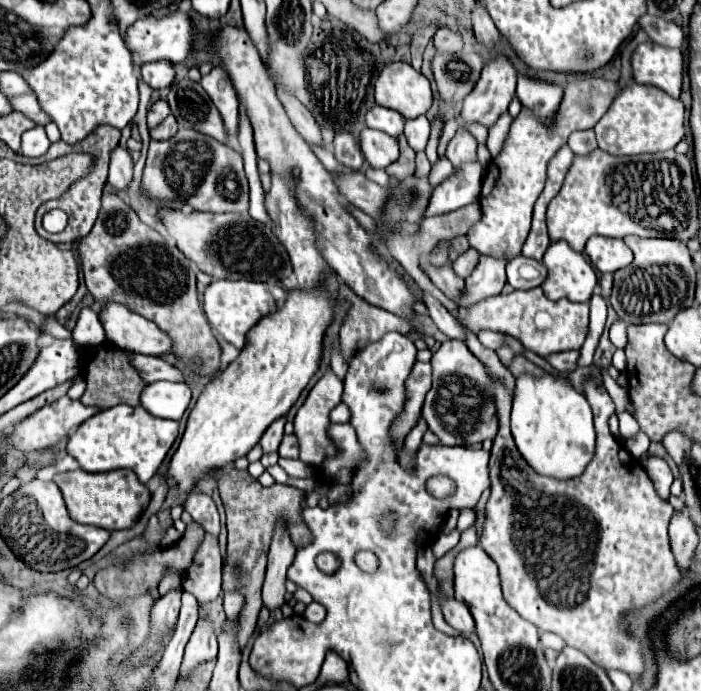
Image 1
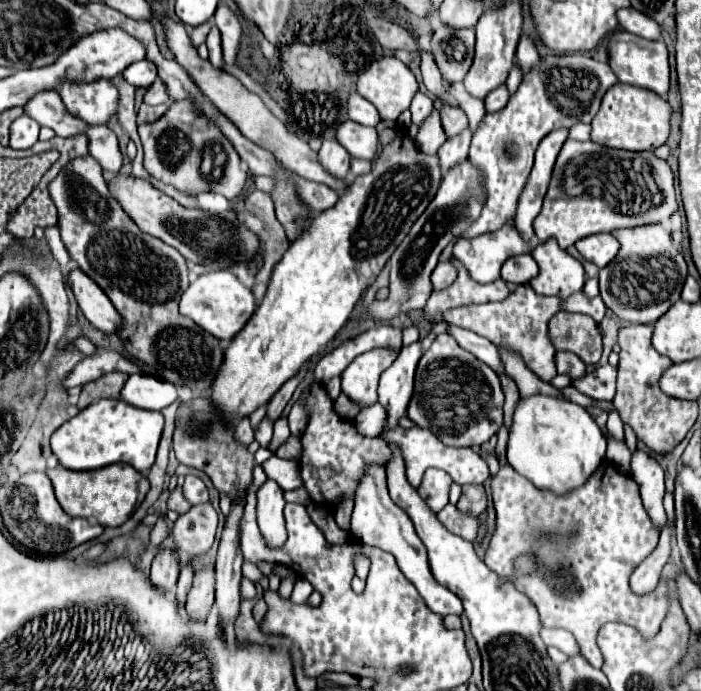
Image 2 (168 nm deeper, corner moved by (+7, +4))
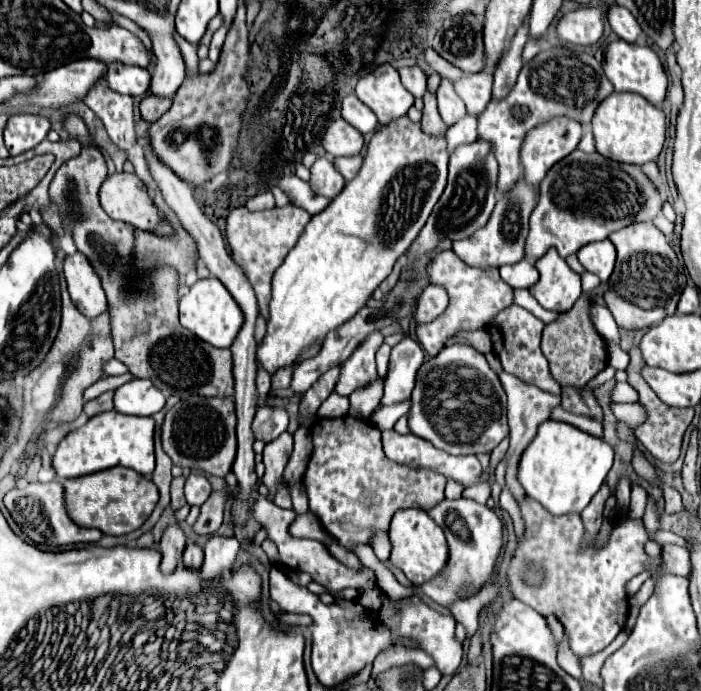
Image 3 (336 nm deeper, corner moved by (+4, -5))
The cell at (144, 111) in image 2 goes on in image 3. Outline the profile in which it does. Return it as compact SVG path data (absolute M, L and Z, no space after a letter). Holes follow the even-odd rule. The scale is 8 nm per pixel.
M146 95L140 103L142 119L154 123L156 119L160 119L168 111L170 105L172 105L172 99L158 99L156 95Z

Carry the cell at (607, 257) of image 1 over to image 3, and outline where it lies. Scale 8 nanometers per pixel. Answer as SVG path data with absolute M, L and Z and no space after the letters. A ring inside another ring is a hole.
M610 239L588 243L578 251L578 261L584 265L586 271L600 277L600 281L608 281L612 275L616 261L616 249L612 247Z

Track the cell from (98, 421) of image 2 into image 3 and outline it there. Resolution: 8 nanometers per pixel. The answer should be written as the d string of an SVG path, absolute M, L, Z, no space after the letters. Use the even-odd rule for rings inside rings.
M106 411L90 417L86 425L70 431L58 445L52 461L60 481L104 471L116 465L130 467L146 477L154 471L154 419Z

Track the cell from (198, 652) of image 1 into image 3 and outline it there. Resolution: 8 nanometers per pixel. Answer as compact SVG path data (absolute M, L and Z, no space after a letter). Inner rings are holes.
M212 535L208 537L204 545L204 565L202 565L202 577L204 579L216 579L228 573L234 565L236 553L240 551L240 543L236 537L222 537L222 535Z

